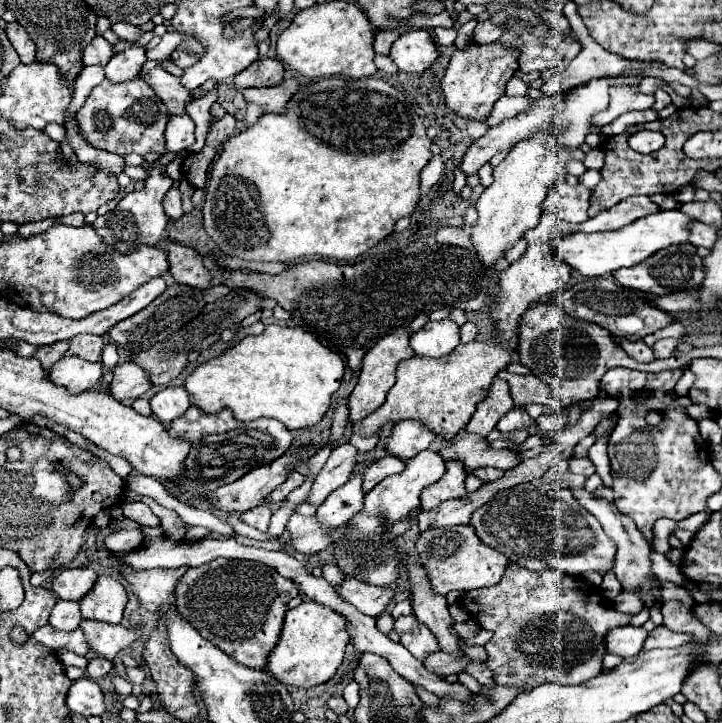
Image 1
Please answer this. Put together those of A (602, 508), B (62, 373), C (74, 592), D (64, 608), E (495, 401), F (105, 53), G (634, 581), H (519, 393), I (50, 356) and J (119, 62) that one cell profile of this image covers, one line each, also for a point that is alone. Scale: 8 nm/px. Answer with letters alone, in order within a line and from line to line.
A G
B
C
D
E
F
H
I
J

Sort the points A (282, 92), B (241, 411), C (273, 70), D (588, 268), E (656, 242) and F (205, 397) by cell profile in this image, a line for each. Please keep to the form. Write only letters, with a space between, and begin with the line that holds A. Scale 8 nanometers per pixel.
A
B F
C
D E

